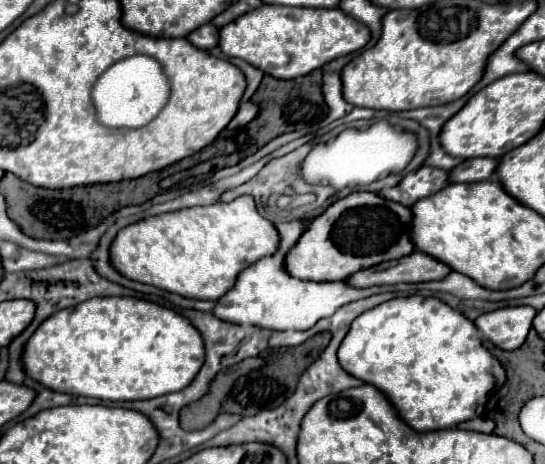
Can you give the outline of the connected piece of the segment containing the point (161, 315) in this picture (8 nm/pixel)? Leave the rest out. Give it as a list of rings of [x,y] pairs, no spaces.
[[[95,297],[51,315],[31,335],[21,355],[25,373],[43,387],[103,401],[139,401],[181,391],[197,375],[203,361],[203,339],[185,317],[135,297]]]

